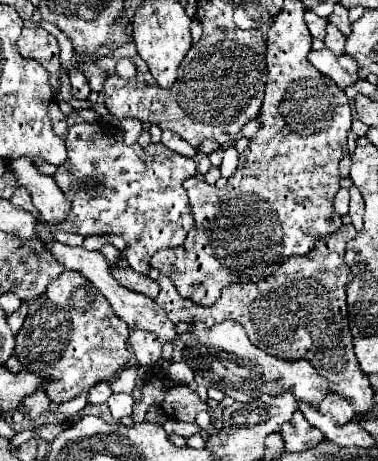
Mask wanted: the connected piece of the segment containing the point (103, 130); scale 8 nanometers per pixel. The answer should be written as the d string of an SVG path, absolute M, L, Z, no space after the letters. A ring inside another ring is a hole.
M78 123L68 129L66 135L66 149L68 159L64 165L58 167L54 179L58 187L66 193L72 203L70 217L62 225L48 225L38 223L38 233L44 241L54 239L54 231L62 229L68 233L78 235L100 235L100 233L114 233L120 235L128 249L130 257L126 257L128 265L134 271L148 273L150 271L150 257L164 247L178 247L186 239L186 233L192 227L192 215L188 209L188 195L182 183L196 175L196 163L190 157L182 157L176 151L166 149L162 143L150 143L148 147L140 147L138 143L126 145L122 139L122 131L118 127L110 127L104 123Z

